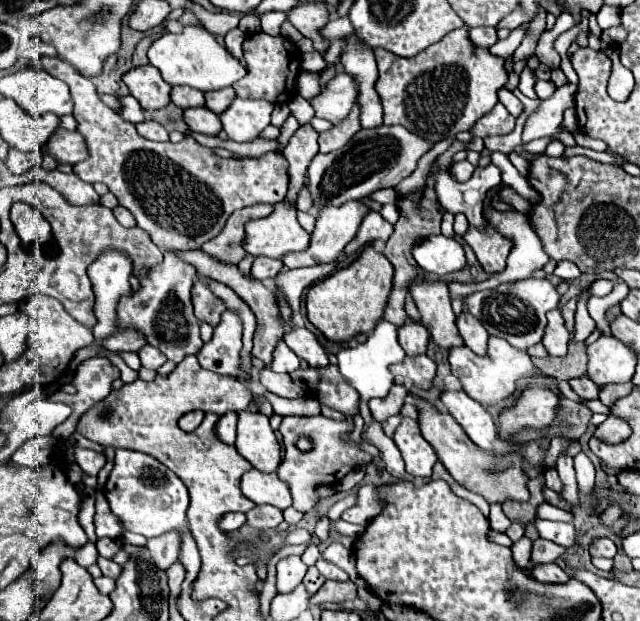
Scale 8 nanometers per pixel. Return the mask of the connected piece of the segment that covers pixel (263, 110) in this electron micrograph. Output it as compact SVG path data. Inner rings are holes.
M234 98L234 102L220 114L222 126L228 138L236 142L250 142L270 124L272 104L266 100L246 100Z

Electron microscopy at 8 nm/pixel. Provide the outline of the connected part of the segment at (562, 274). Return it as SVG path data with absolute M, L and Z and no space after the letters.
M564 260L564 262L558 262L554 274L556 274L558 278L562 278L562 280L576 280L576 278L580 276L580 270L578 270L578 266L574 266L572 262L566 262L566 260Z

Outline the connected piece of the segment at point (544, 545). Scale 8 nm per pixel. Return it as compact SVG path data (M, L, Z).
M536 538L534 540L534 548L532 548L532 564L538 564L538 562L554 562L558 556L564 554L564 548L550 542L550 540L544 540L544 538Z

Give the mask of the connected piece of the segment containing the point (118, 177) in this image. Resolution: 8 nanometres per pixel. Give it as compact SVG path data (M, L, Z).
M44 56L40 64L46 68L48 74L64 80L70 86L70 94L74 100L72 116L76 118L78 130L82 132L88 144L90 158L84 162L78 162L74 166L74 174L88 184L104 182L110 188L110 192L116 194L118 202L126 210L132 212L132 216L136 218L136 224L148 232L148 236L160 250L172 250L172 252L174 250L200 250L204 242L212 240L224 228L226 218L234 210L260 204L260 202L276 204L284 200L290 180L286 172L286 160L282 154L268 152L260 156L260 160L226 160L226 158L220 158L214 150L200 146L194 138L188 138L188 136L180 144L146 140L136 132L136 126L132 122L126 122L120 114L110 110L100 100L94 84L88 78L80 76L74 70L74 66L66 64L60 58L50 58L50 56Z

